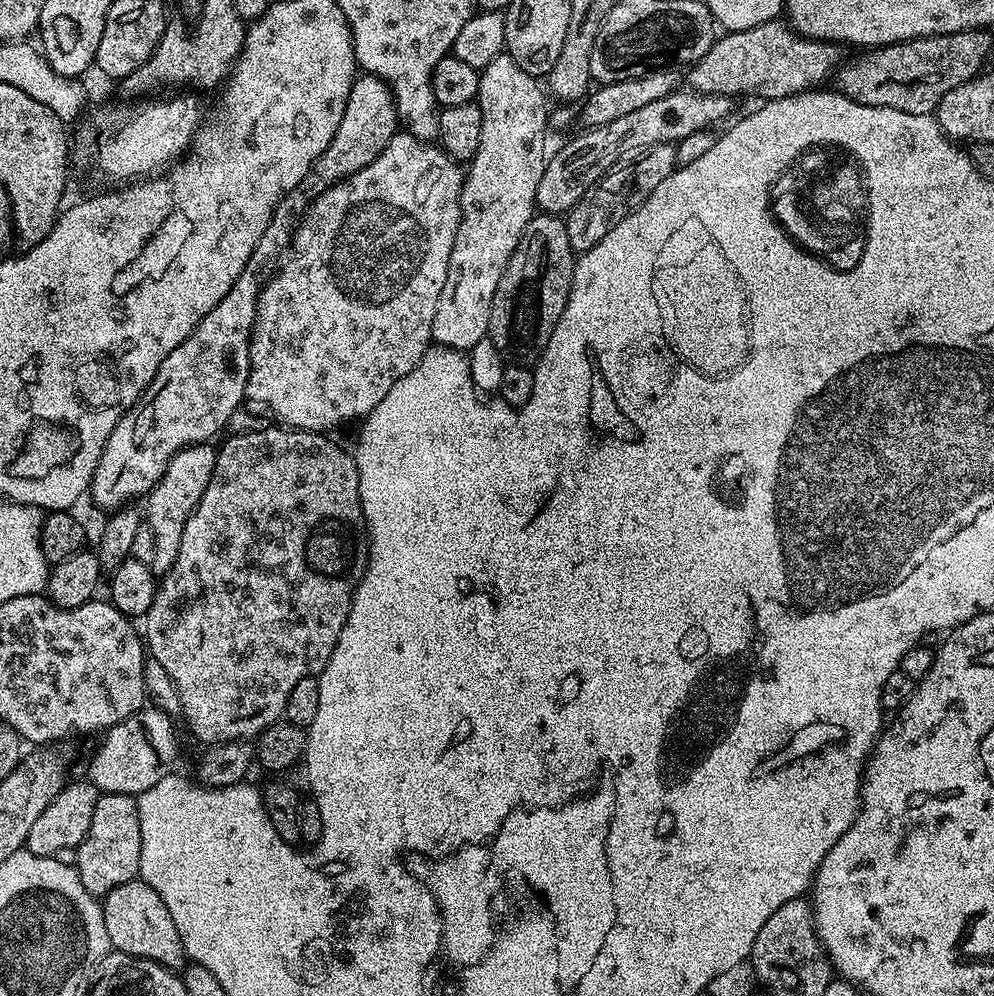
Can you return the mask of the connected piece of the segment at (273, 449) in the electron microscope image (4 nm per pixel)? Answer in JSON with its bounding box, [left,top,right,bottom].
[142,426,368,746]

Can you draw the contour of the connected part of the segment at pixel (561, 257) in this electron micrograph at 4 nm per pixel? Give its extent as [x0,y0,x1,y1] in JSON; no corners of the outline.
[488,214,577,366]

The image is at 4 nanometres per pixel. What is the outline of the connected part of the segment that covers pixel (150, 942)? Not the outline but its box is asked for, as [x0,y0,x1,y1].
[102,879,186,970]

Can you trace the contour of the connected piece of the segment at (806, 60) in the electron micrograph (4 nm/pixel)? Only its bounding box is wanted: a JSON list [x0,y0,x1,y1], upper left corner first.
[686,18,842,102]

